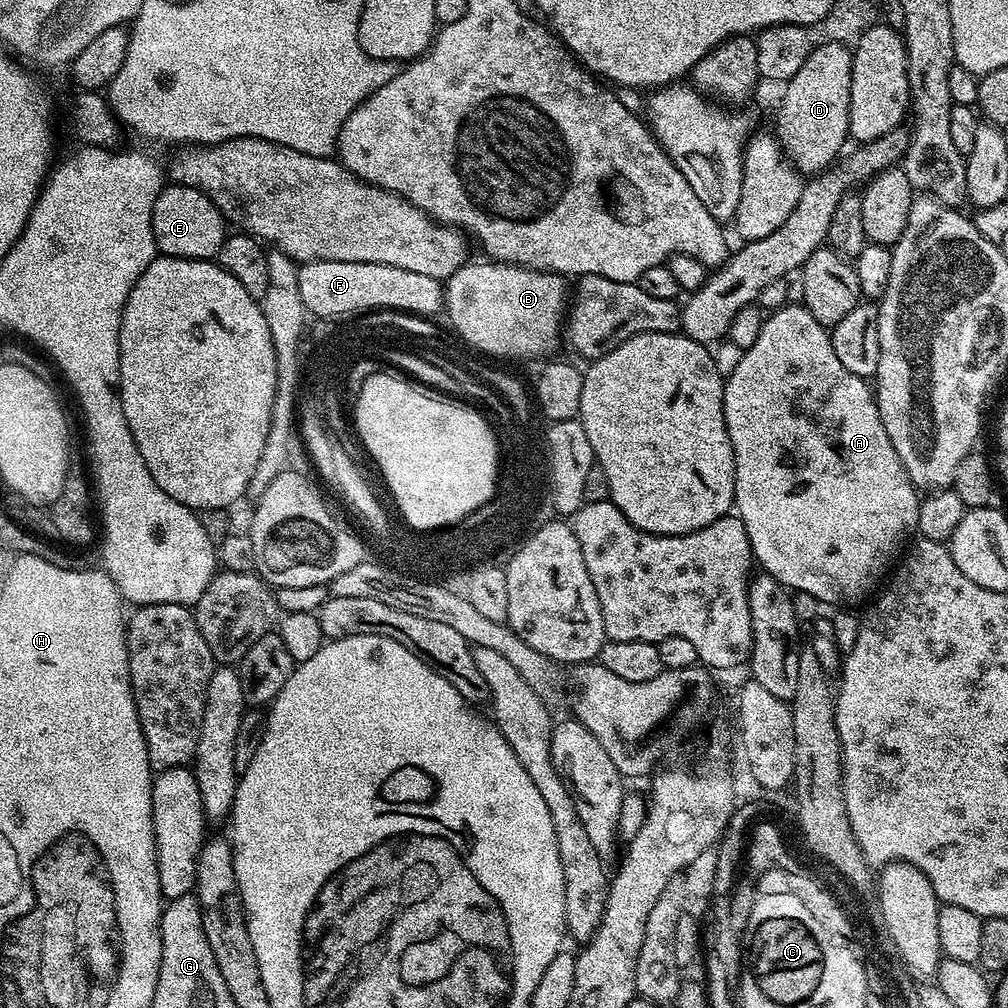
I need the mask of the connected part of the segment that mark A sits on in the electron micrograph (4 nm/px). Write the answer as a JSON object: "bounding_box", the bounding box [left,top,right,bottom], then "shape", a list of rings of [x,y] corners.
{"bounding_box":[724,302,921,605],"shape":[[[788,302],[775,309],[770,316],[772,317],[761,326],[760,333],[753,338],[752,345],[745,350],[744,357],[733,366],[732,373],[727,373],[724,381],[724,417],[736,467],[734,508],[746,526],[755,563],[759,567],[761,564],[764,567],[761,569],[767,575],[774,577],[793,593],[812,594],[821,605],[848,604],[851,600],[862,599],[879,582],[880,572],[889,571],[888,563],[897,559],[896,551],[903,546],[908,532],[917,531],[921,497],[916,485],[906,474],[894,446],[890,446],[890,438],[886,435],[886,426],[882,426],[876,397],[869,381],[863,376],[852,376],[850,370],[846,370],[846,366],[838,362],[829,329],[822,327],[814,314],[810,314],[810,310],[800,302]]]}

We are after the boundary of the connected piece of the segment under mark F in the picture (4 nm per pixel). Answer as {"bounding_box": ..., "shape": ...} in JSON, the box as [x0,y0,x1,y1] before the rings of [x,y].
{"bounding_box":[298,260,444,320],"shape":[[[310,260],[299,265],[300,273],[298,274],[298,294],[302,294],[302,302],[309,313],[321,316],[324,320],[336,320],[339,316],[355,316],[371,313],[377,310],[395,310],[401,313],[411,314],[415,317],[432,318],[437,311],[438,313],[444,307],[444,284],[434,278],[429,278],[426,274],[413,274],[410,270],[402,270],[398,266],[386,266],[385,264],[367,264],[366,262],[334,262],[333,260]]]}

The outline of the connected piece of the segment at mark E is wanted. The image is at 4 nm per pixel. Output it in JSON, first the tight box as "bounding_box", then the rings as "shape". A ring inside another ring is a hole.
{"bounding_box":[152,182,226,261],"shape":[[[175,182],[161,188],[154,202],[152,225],[157,253],[187,260],[215,261],[226,235],[225,218],[216,209],[214,202],[210,202],[210,198],[202,194],[202,190]]]}

